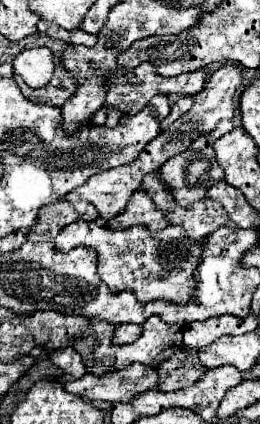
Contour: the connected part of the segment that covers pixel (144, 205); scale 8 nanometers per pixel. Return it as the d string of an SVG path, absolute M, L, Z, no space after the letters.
M139 187L137 193L133 193L133 197L127 203L127 209L121 215L107 221L107 227L115 229L115 231L129 229L135 225L143 225L151 233L157 233L167 227L165 215L161 215L161 209L157 209L153 197L149 197L149 193L143 187Z

